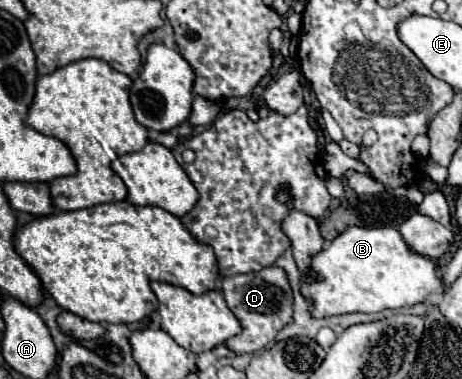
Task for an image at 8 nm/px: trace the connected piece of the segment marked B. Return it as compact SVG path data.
M349 227L313 257L313 271L319 273L323 281L307 277L301 293L311 299L313 315L317 317L379 313L383 309L411 307L423 303L433 293L445 293L437 261L411 251L393 227Z

